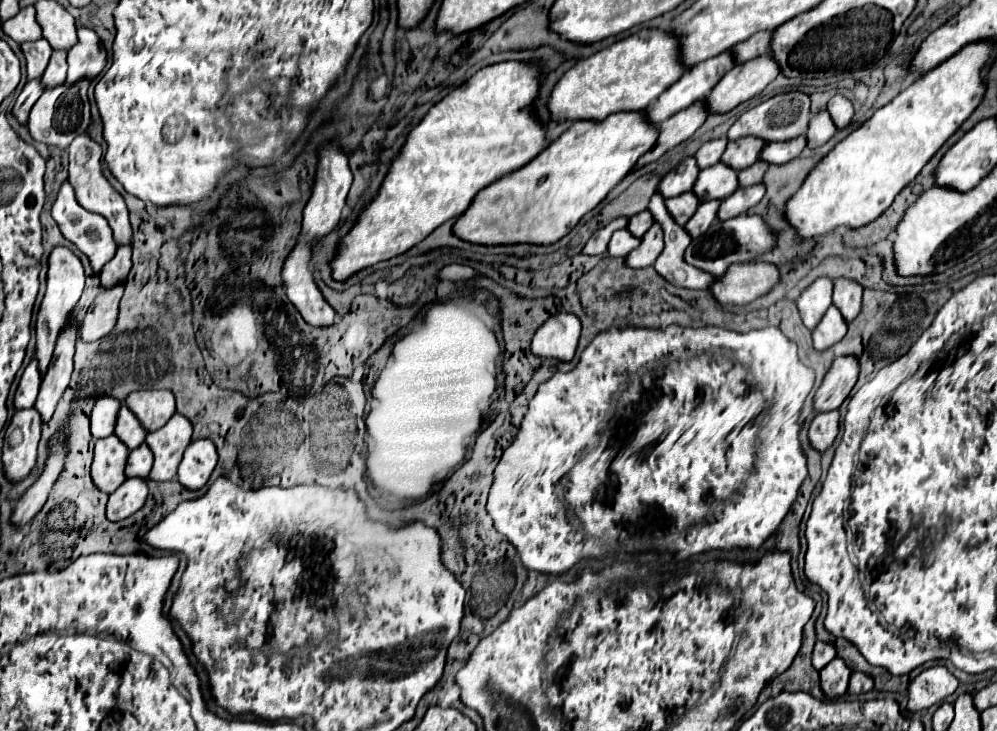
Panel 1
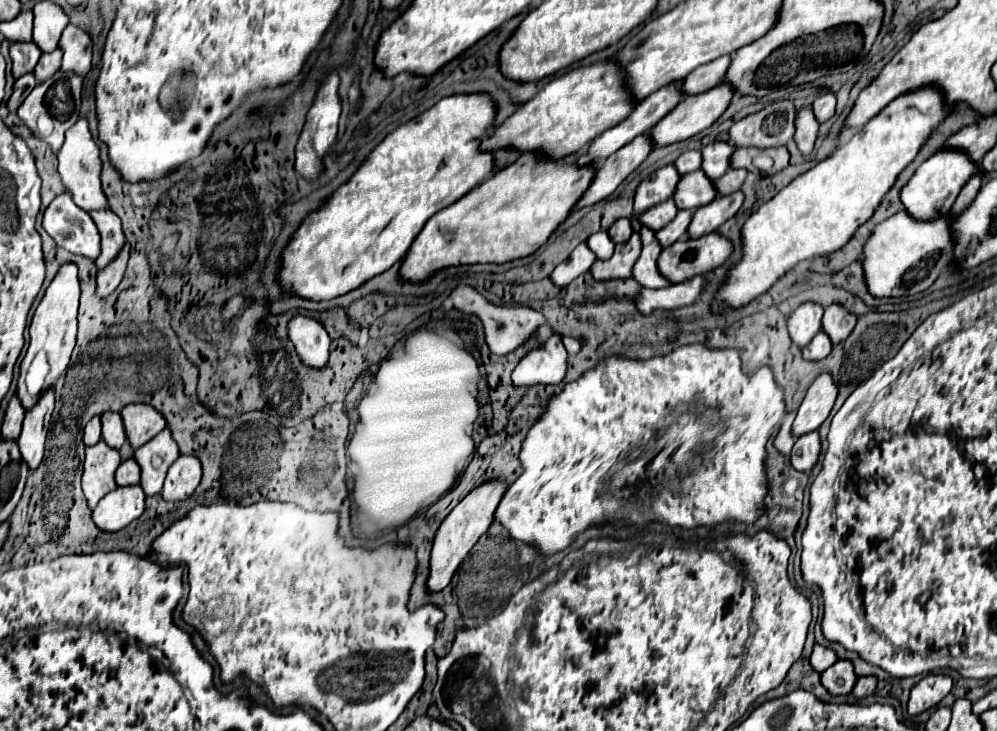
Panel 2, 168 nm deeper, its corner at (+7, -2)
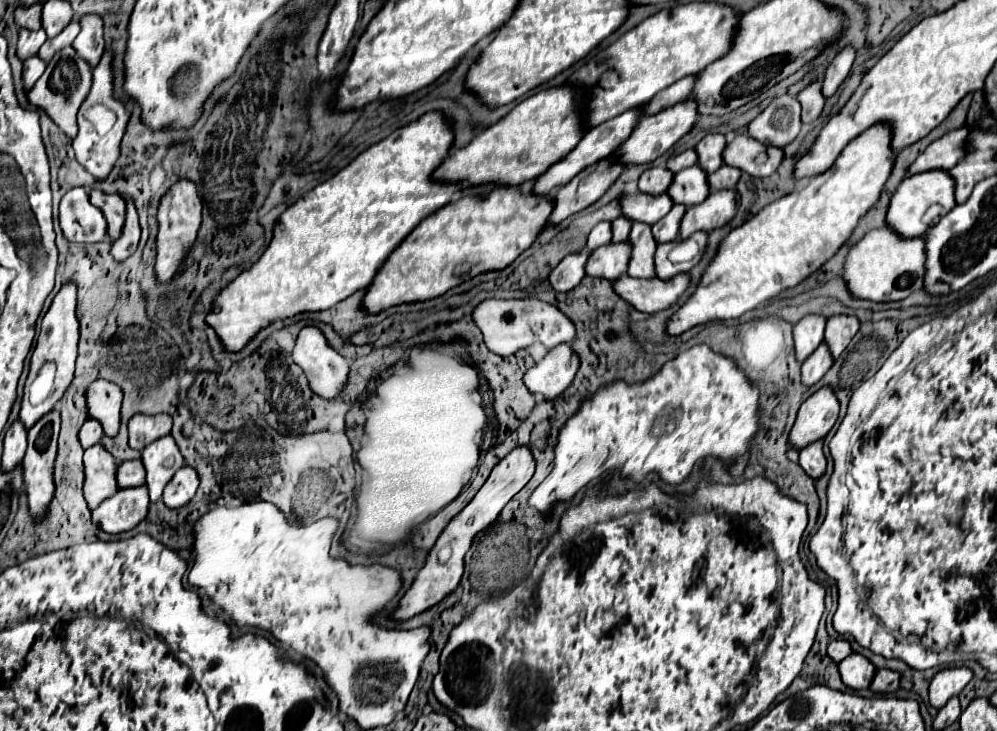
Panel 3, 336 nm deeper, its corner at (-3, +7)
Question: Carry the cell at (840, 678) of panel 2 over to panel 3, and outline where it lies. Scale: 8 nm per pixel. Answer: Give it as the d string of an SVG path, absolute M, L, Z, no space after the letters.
M852 653L844 661L840 661L838 667L840 667L842 681L852 689L868 689L876 673L876 667L858 653Z

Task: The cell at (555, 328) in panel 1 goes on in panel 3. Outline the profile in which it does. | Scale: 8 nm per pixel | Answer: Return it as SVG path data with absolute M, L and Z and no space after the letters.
M562 343L548 351L548 355L536 363L524 375L524 383L532 395L540 395L544 401L554 401L572 383L578 371L578 355L568 343Z

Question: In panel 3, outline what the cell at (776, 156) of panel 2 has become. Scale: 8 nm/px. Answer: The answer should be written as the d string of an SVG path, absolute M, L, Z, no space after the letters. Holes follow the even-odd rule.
M736 135L726 145L722 159L726 165L736 167L752 177L768 177L780 167L784 155L782 155L782 149L778 149L778 147L762 147L756 139L748 137L748 135ZM762 151L768 155L768 161L764 165L758 165L756 157Z

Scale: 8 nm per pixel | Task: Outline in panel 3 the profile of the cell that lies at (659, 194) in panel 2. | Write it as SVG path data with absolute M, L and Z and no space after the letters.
M652 167L640 175L638 189L648 195L662 195L666 193L670 183L672 183L672 173L666 167Z

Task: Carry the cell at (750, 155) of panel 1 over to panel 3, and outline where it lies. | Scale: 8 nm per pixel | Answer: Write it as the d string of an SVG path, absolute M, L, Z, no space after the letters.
M712 133L712 135L706 135L704 139L700 139L698 145L694 147L694 151L698 155L698 165L706 173L714 173L716 169L720 169L724 147L726 147L726 141L724 141L724 135L720 135L720 133Z

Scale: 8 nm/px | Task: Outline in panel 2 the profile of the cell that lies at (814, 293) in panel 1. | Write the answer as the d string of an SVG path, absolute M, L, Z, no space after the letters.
M804 302L802 306L798 306L790 318L788 318L788 332L790 338L802 348L806 346L814 334L822 328L822 306L818 306L816 302Z

